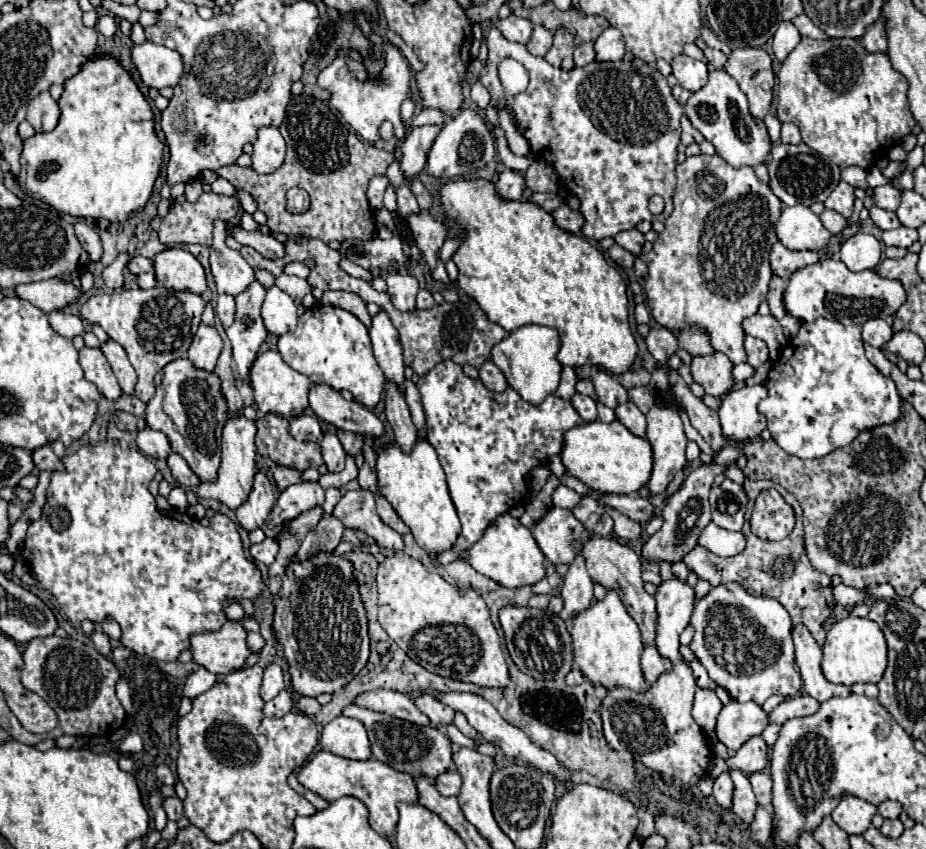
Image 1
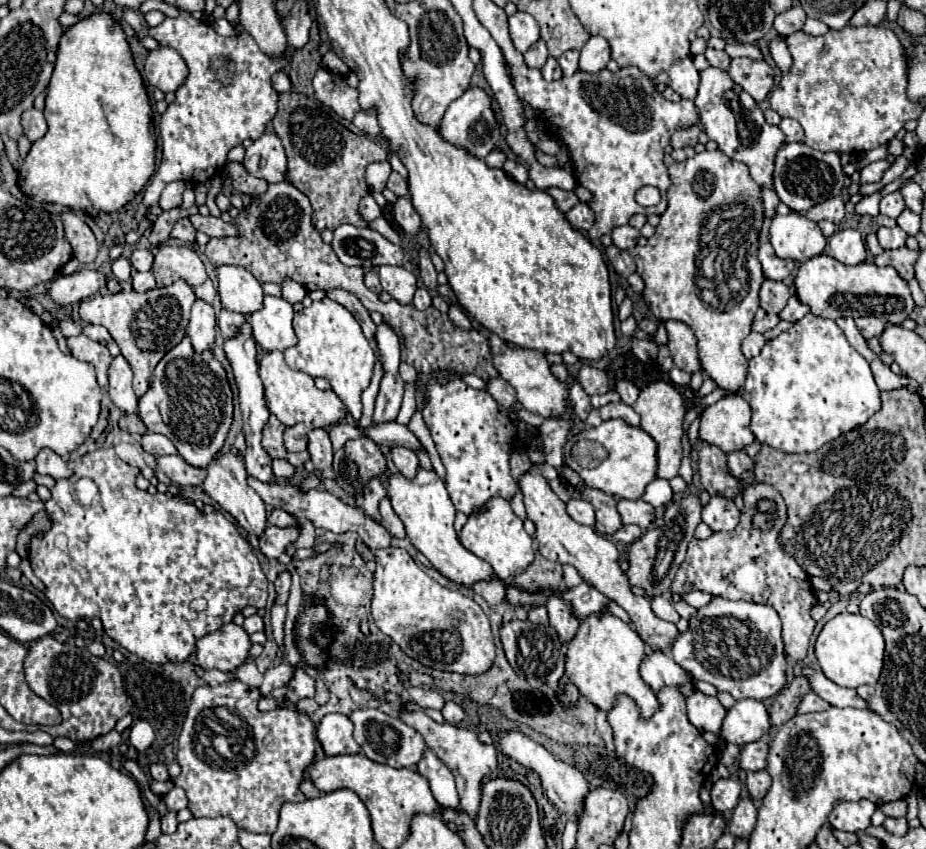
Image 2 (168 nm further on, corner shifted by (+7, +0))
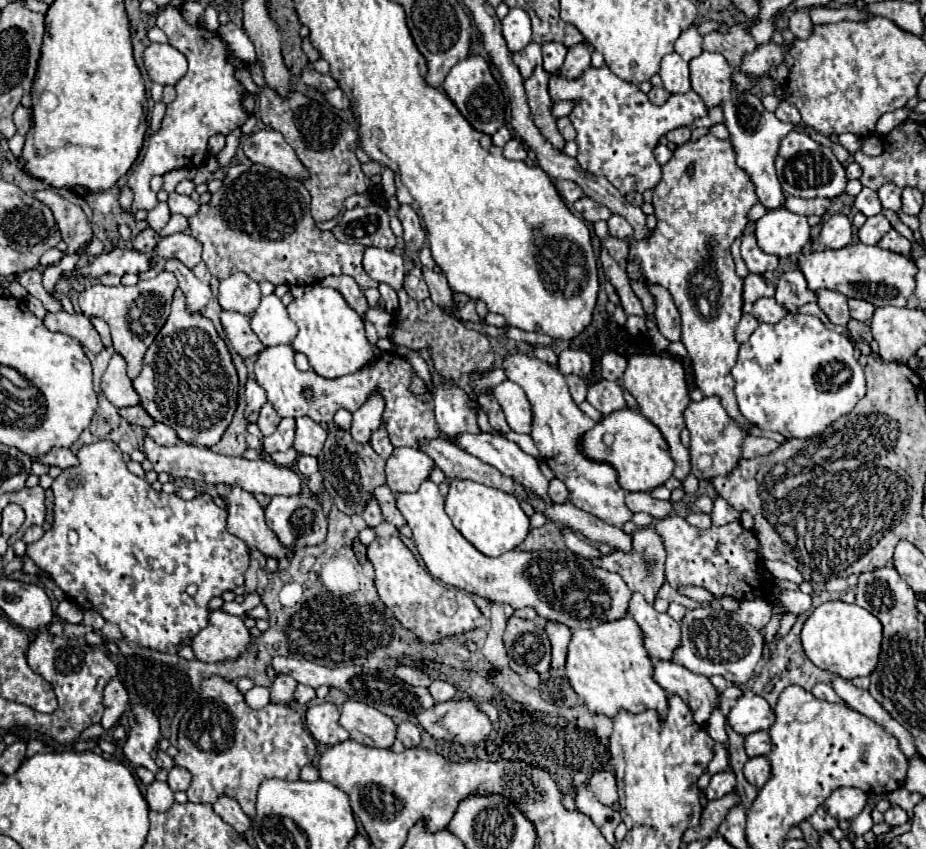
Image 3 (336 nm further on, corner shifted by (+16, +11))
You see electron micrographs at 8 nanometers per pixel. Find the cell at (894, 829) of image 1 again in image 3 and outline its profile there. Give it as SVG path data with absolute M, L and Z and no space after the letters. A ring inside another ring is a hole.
M892 806L890 810L884 812L884 822L888 826L900 826L900 824L906 824L908 822L908 816L906 816L906 812L902 808Z

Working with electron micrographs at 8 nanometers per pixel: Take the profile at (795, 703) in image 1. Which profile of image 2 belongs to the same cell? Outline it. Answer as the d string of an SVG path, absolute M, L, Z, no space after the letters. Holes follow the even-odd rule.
M809 693L809 695L805 695L805 699L801 701L801 707L799 707L799 711L797 713L811 713L811 711L825 711L825 709L829 709L831 707L831 703L827 703L825 699L821 699L817 693Z

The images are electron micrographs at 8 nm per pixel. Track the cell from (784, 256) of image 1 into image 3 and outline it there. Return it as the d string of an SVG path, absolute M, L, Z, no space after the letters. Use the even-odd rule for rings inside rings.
M748 234L742 238L742 258L748 266L750 272L754 274L764 274L764 272L772 272L778 266L778 256L766 254L760 250L760 246L756 244L756 236Z

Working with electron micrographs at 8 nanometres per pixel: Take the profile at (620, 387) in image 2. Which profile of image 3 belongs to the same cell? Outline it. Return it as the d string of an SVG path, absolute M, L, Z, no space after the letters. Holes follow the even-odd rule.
M608 352L602 356L602 378L610 382L618 382L626 372L626 358L616 352Z

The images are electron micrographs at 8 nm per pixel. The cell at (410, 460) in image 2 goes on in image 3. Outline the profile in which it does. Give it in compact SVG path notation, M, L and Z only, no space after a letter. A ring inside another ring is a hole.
M394 448L392 456L386 460L386 478L394 494L416 492L420 482L428 478L434 462L418 448Z

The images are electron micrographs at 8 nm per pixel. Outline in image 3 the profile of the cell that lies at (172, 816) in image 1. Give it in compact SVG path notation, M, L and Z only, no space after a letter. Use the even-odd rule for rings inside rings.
M172 768L170 772L168 772L168 786L170 786L170 790L172 792L178 792L178 790L186 790L188 786L190 786L190 774L188 774L188 770L184 770L184 768Z

